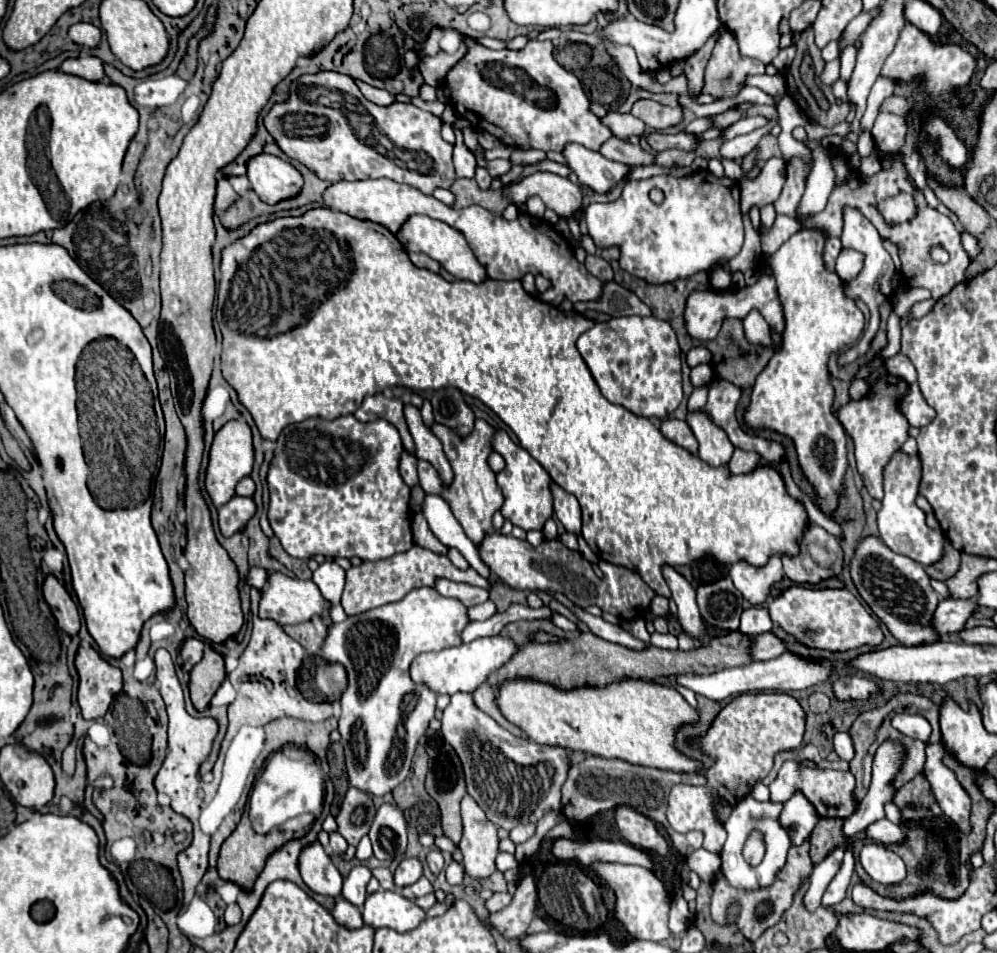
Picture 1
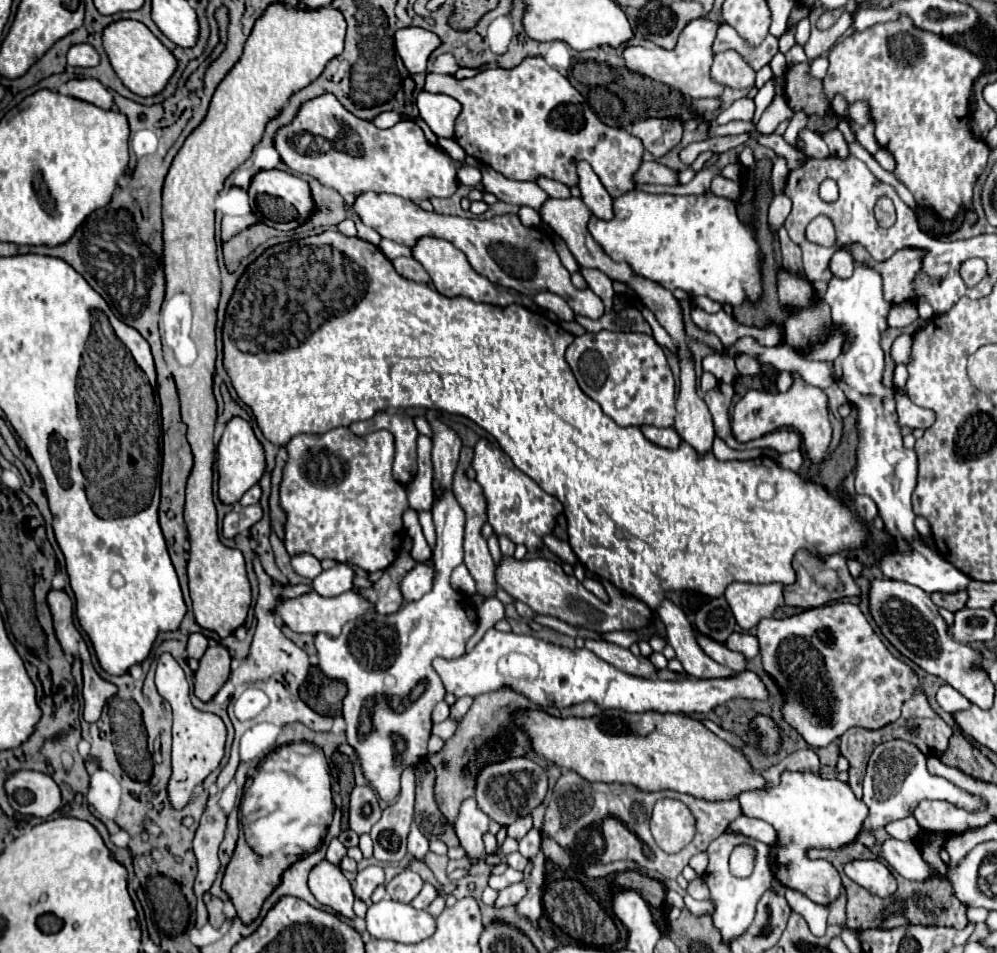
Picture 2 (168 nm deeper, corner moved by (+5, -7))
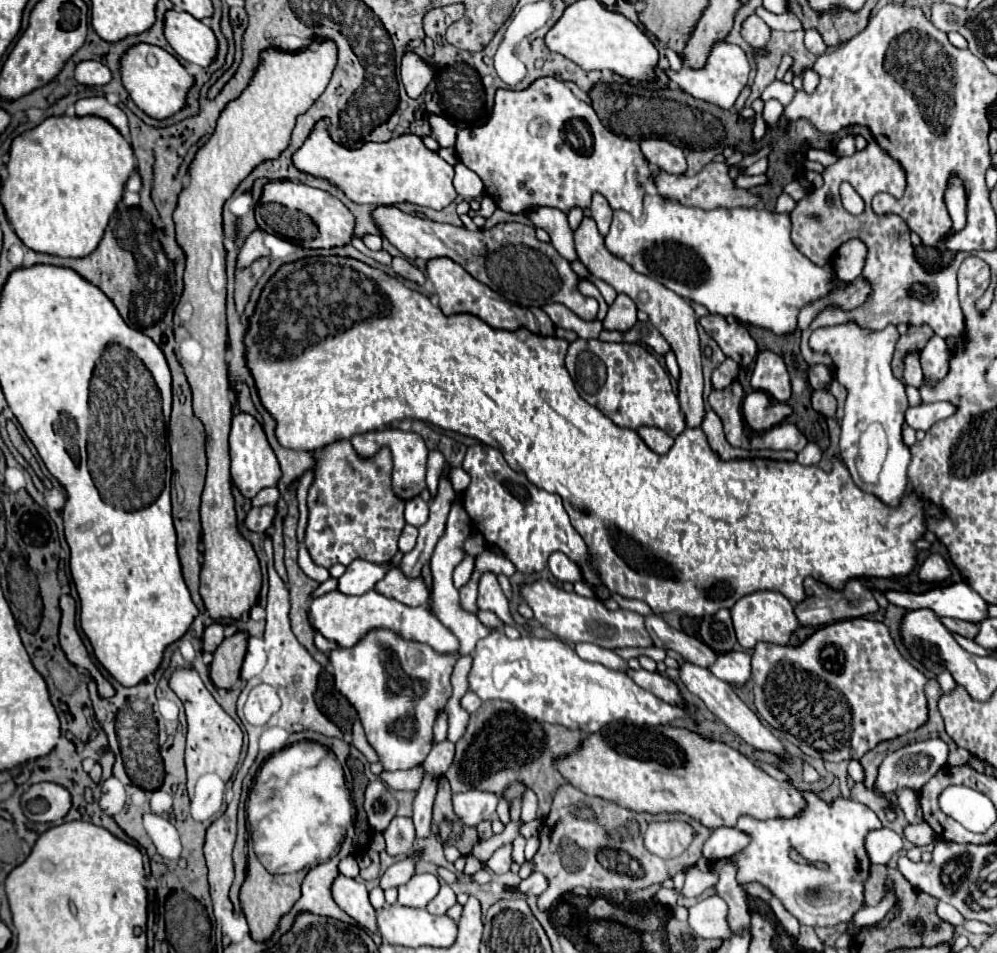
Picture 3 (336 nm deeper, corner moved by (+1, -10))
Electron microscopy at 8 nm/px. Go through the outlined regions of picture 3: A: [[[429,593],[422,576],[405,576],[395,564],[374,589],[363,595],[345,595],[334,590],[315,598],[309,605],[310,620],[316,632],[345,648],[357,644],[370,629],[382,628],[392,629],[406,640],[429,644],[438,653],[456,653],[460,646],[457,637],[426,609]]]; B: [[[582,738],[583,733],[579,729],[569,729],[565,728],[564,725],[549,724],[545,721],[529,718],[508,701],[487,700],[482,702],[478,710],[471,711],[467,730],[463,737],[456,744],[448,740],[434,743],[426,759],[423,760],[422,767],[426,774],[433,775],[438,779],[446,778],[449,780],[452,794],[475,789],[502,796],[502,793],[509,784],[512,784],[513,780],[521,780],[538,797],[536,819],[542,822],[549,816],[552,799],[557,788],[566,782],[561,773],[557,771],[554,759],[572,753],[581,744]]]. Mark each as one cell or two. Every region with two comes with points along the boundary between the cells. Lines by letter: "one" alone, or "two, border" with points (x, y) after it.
A: two, border (373, 589), (409, 606), (425, 606)
B: two, border (455, 744), (453, 757), (448, 769), (444, 773), (444, 777)

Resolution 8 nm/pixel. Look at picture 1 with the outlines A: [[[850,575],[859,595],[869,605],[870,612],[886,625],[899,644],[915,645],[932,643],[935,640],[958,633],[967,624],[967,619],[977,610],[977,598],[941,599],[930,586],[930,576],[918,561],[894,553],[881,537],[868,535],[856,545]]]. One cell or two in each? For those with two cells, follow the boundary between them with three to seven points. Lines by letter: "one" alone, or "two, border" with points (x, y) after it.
A: two, border (941, 599), (934, 608), (930, 619), (930, 627), (940, 637)

